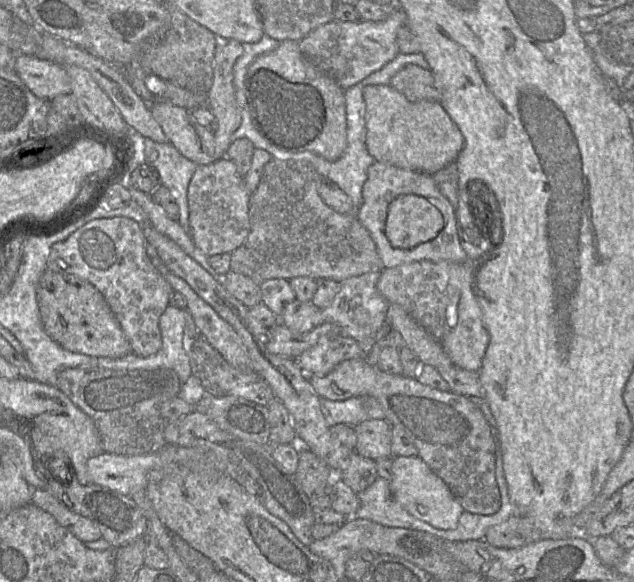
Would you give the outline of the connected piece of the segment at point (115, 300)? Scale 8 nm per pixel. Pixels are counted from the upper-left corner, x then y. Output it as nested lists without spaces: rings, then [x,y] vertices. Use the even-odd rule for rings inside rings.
[[[127,217],[94,219],[68,238],[54,243],[47,268],[88,281],[104,296],[131,346],[131,353],[148,357],[162,347],[159,318],[174,292],[159,271],[159,257],[145,239],[143,226]]]

